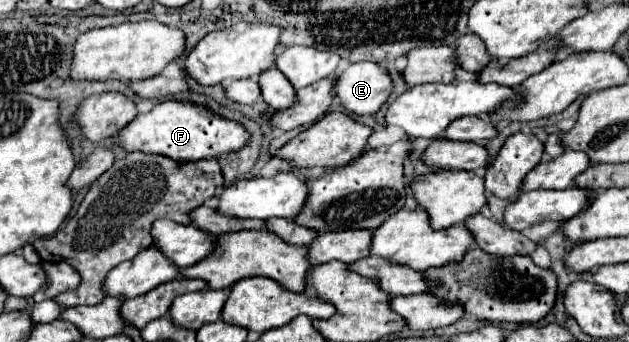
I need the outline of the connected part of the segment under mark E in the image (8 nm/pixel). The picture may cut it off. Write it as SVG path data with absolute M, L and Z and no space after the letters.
M352 63L334 79L334 97L354 115L376 113L392 93L392 81L378 63Z

